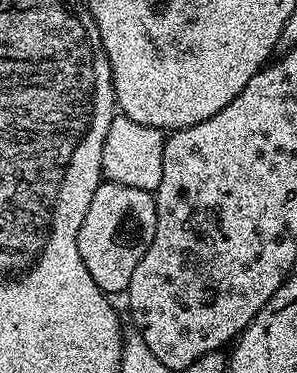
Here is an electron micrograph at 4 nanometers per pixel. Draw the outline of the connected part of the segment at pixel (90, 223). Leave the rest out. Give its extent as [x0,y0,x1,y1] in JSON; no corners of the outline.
[77,182,157,296]

